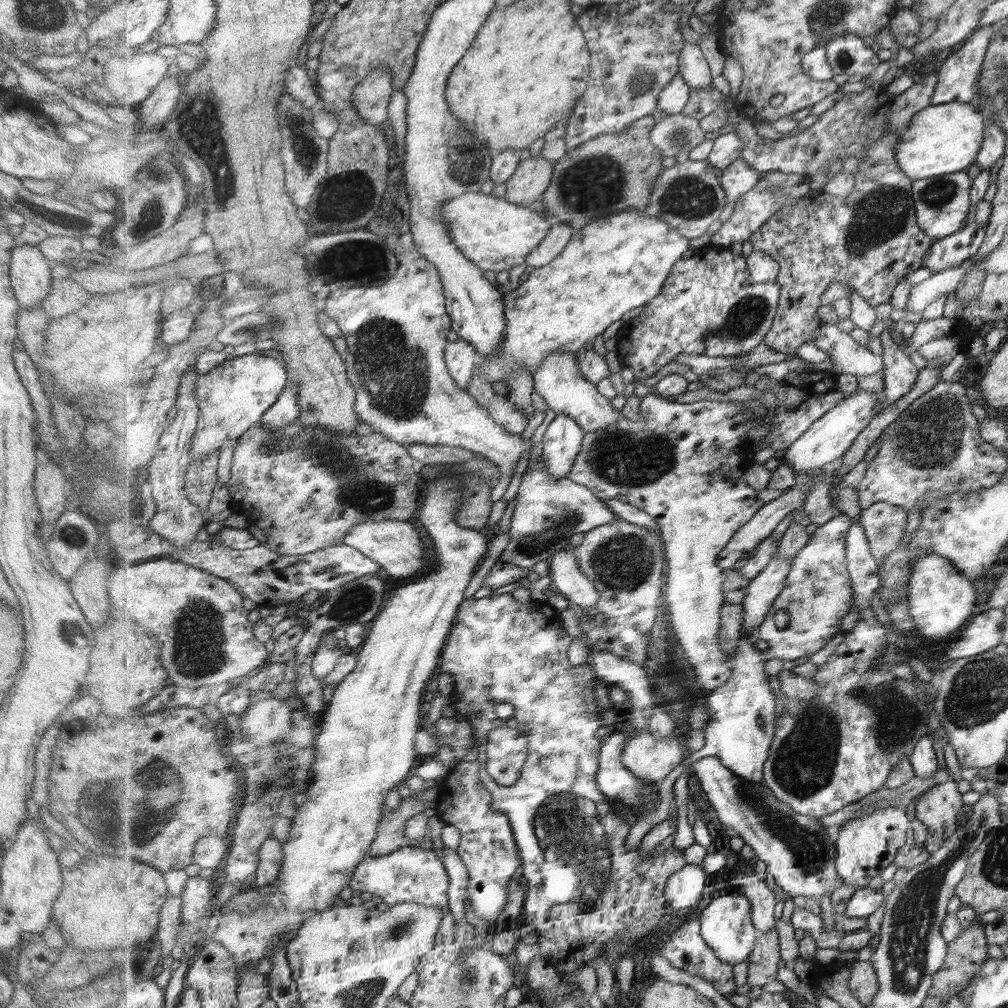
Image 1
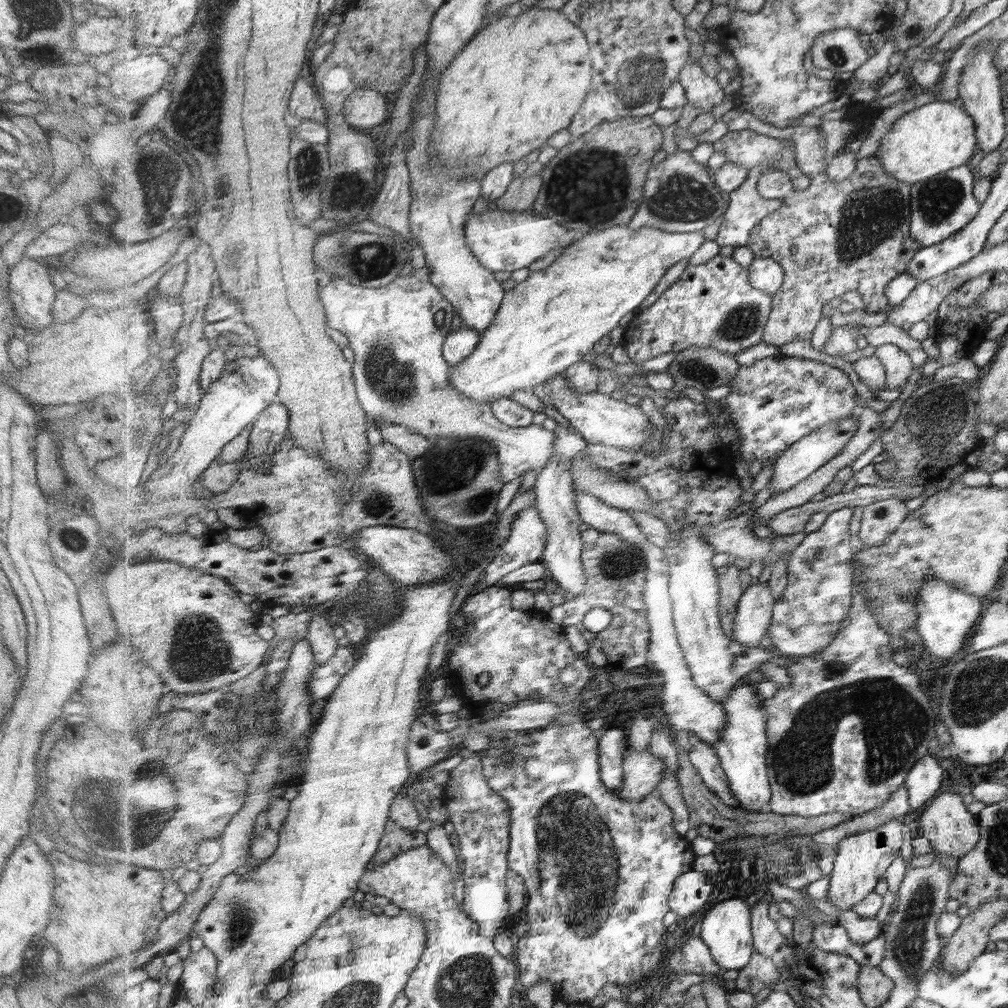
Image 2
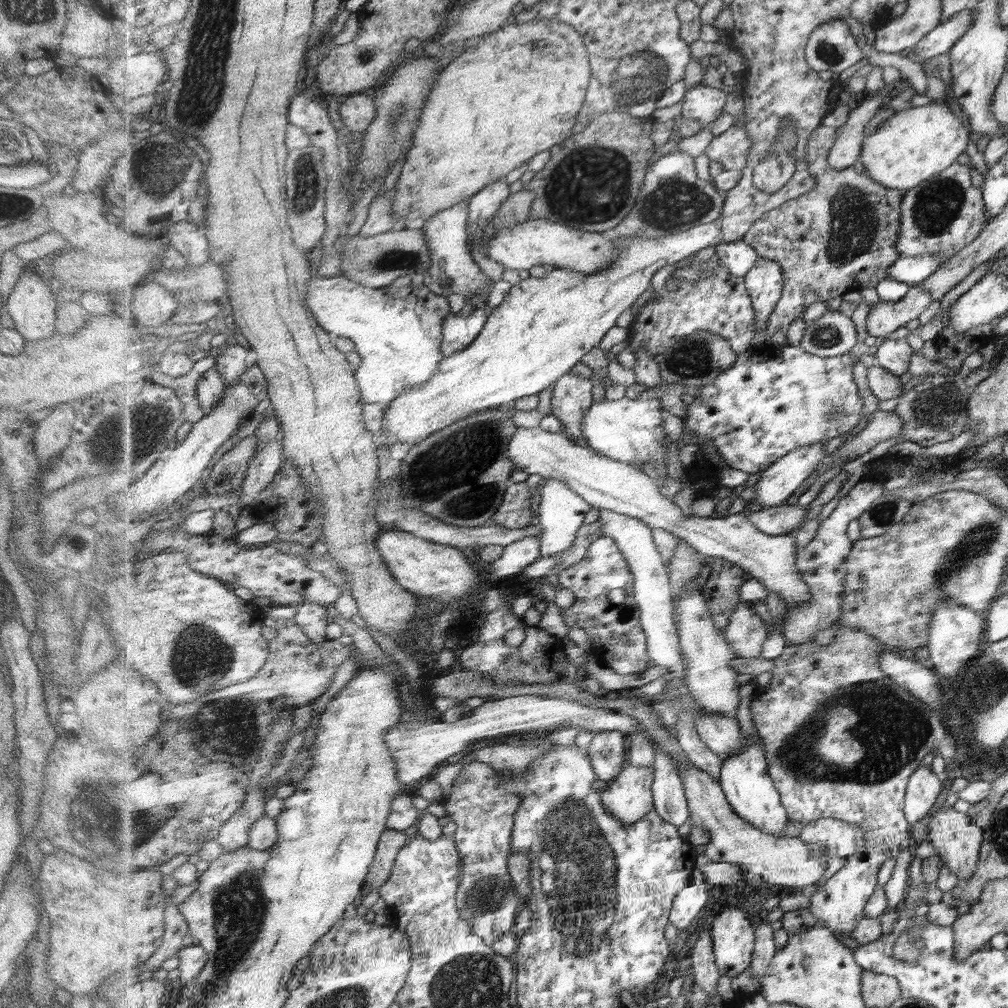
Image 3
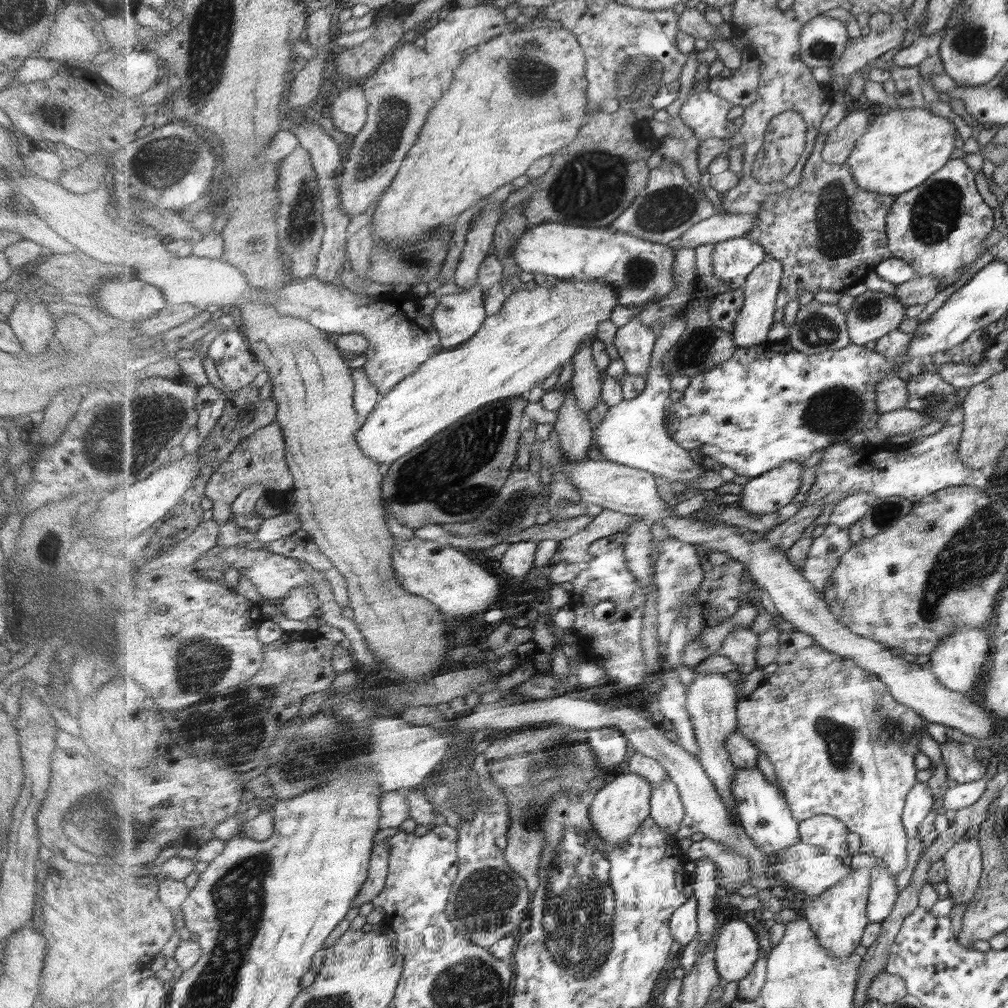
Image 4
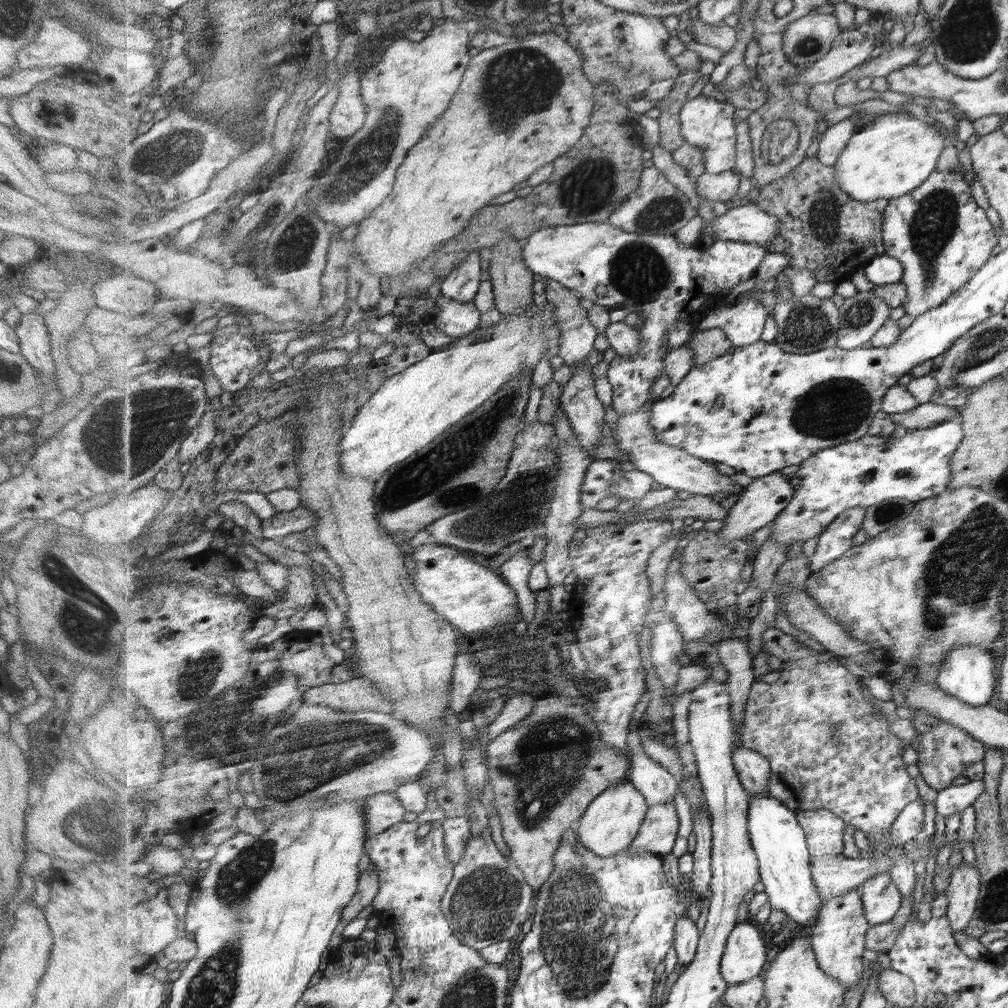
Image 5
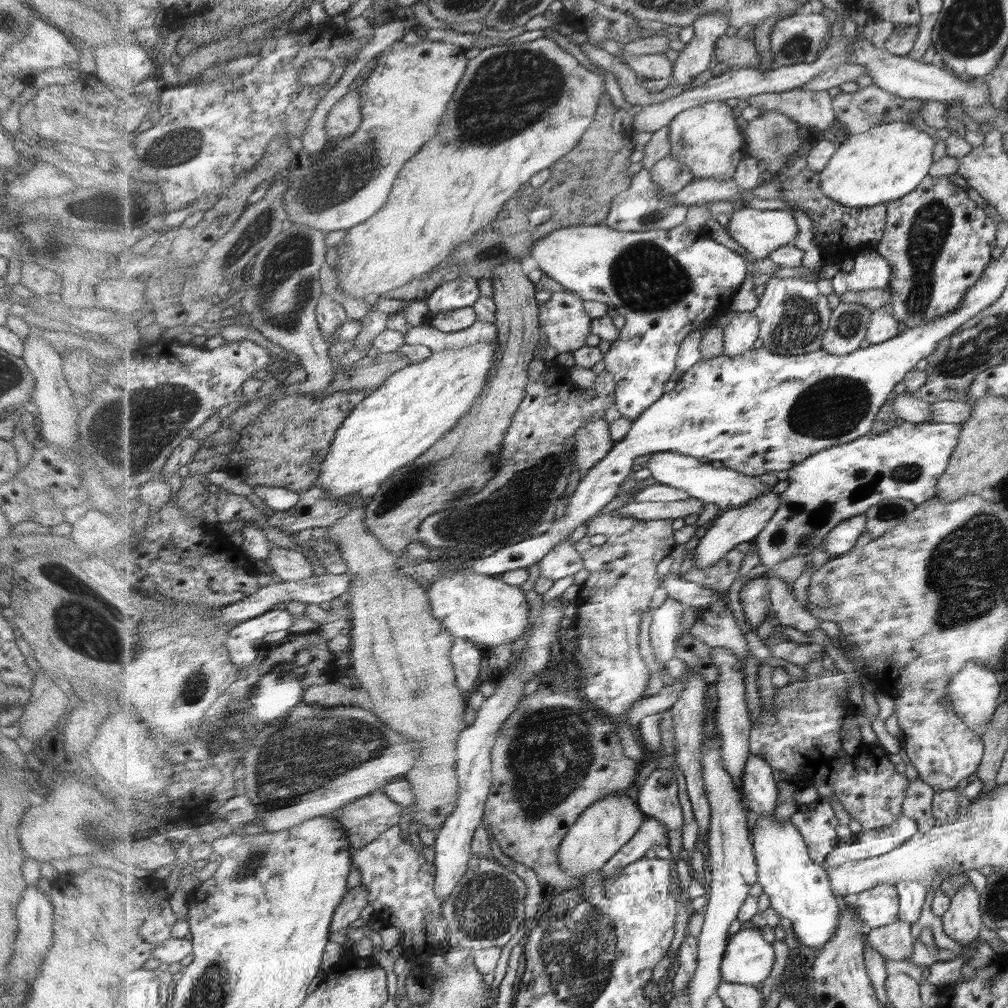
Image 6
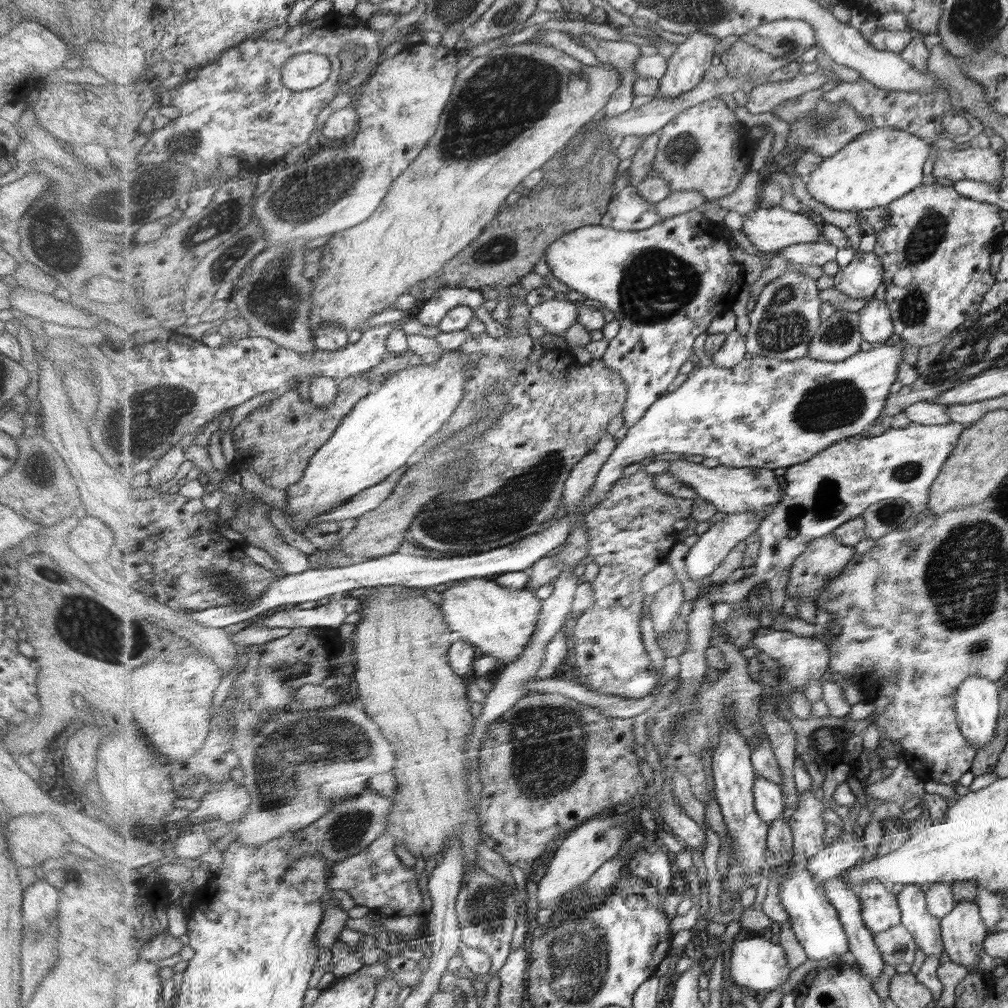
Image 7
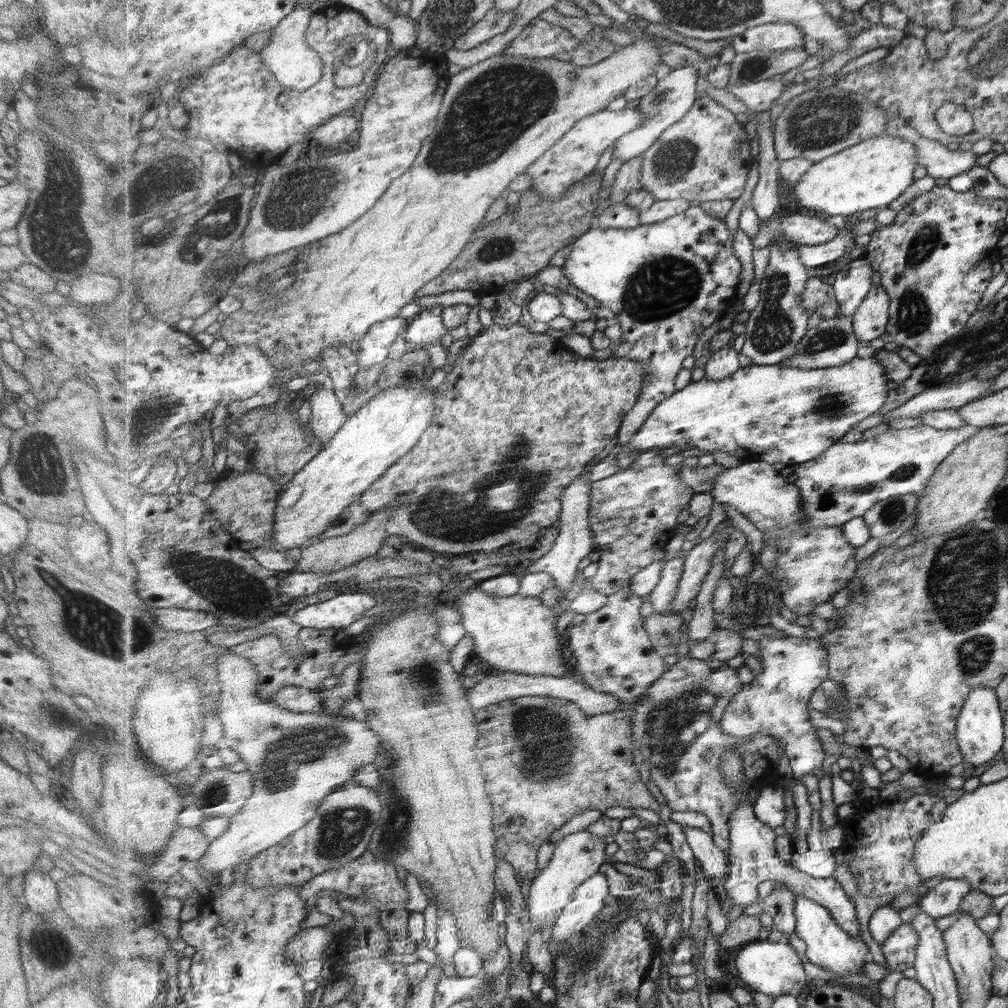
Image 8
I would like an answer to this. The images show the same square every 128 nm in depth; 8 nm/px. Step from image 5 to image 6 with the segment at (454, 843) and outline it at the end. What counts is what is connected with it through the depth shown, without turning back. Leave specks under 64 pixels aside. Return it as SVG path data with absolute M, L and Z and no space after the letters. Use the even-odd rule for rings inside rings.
M557 597L543 606L540 615L535 618L534 626L524 651L519 657L513 656L511 666L506 671L506 676L501 678L495 688L495 692L485 701L478 710L477 718L469 725L458 739L458 778L462 789L459 790L459 801L455 813L447 819L445 825L435 833L435 858L434 865L437 868L437 882L435 882L435 893L440 902L449 900L453 895L453 889L459 885L461 879L469 868L468 862L472 859L474 852L472 840L478 827L486 817L486 803L488 802L493 780L492 780L492 751L499 737L503 723L517 710L518 704L525 694L525 684L536 678L539 672L543 672L549 666L549 658L554 653L547 648L553 648L555 639L561 635L567 622L565 618L565 600Z

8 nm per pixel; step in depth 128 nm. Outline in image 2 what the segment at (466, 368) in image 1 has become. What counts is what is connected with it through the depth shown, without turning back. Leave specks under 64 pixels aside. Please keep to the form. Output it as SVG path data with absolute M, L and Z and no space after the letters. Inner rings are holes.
M462 325L458 330L452 331L447 336L443 354L451 367L463 362L475 352L475 348L480 344L480 336L475 330L467 328L465 325Z

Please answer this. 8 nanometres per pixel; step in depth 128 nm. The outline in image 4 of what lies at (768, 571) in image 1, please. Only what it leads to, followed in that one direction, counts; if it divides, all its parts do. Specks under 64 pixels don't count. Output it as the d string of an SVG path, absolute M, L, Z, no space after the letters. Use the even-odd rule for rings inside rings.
M736 628L727 635L722 647L717 652L738 666L737 671L740 673L739 689L741 684L747 680L747 676L758 668L755 658L757 658L760 636L761 634L753 633L750 628Z

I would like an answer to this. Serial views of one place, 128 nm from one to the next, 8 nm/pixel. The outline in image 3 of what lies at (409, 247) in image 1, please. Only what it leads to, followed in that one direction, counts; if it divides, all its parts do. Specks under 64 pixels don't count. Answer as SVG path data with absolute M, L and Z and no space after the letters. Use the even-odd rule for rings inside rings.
M314 275L307 286L307 307L315 315L319 325L333 338L345 337L353 340L361 363L356 369L359 388L364 404L380 404L388 407L399 398L403 390L427 382L445 358L442 351L445 318L451 314L451 306L445 295L437 295L425 283L410 283L408 286L370 288L337 275L325 278ZM539 426L521 428L512 438L508 457L528 474L554 478L570 486L592 507L638 518L652 529L662 528L686 542L704 557L724 558L743 567L750 577L760 581L768 591L778 592L787 606L799 606L812 597L810 586L796 565L797 540L793 534L769 536L761 532L742 511L725 517L683 516L681 508L662 493L659 484L644 469L616 461L586 446L578 446L565 433L548 432Z

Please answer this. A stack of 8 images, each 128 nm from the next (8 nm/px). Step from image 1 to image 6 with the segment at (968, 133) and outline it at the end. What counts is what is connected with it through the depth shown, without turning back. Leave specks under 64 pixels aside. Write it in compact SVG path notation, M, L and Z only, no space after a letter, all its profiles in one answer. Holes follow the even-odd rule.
M910 122L883 123L842 140L841 146L821 171L821 190L849 208L877 206L906 197L929 176L935 140Z

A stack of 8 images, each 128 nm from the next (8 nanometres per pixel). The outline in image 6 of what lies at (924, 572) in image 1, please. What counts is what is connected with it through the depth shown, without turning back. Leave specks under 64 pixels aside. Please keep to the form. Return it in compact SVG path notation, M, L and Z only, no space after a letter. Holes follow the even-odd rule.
M970 662L966 668L951 680L948 684L948 690L954 711L965 721L967 726L971 727L971 730L983 736L988 729L988 722L992 720L1000 705L999 694L1003 690L999 680L997 680L995 670L985 668L976 662Z

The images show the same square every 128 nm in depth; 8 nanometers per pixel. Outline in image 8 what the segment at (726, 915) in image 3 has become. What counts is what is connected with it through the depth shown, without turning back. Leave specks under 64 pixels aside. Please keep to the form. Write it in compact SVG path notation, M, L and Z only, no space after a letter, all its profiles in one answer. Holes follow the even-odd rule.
M757 940L746 944L739 950L735 966L738 976L746 984L747 988L770 994L771 996L781 996L791 994L795 990L808 991L809 978L807 978L807 970L803 964L803 958L797 954L797 950L790 943L773 943L766 940Z

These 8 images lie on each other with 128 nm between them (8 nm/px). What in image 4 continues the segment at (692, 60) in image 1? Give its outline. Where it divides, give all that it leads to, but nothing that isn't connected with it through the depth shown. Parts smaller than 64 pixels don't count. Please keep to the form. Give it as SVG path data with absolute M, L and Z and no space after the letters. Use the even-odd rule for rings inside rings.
M709 88L689 96L680 110L680 118L685 121L697 138L730 138L736 134L737 124L729 120L729 112L734 104Z

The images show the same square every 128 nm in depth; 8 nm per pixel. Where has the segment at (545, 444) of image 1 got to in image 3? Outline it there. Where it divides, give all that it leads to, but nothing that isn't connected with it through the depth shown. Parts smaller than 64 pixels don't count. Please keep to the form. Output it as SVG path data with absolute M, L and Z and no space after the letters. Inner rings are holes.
M547 478L541 489L541 501L537 514L537 522L542 526L542 534L540 535L542 556L552 557L571 552L573 542L578 537L578 530L585 524L585 518L591 512L591 508L591 504L570 486L560 480Z

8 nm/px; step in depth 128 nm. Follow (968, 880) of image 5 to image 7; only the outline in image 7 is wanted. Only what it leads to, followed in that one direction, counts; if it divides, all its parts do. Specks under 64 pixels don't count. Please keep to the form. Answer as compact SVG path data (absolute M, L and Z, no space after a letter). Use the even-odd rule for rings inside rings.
M959 902L958 905L940 922L942 928L942 937L944 940L944 947L949 956L949 960L955 964L962 964L968 968L969 972L977 972L977 964L981 967L979 962L979 952L984 950L984 940L990 931L985 926L981 914L979 914L979 906L974 902Z

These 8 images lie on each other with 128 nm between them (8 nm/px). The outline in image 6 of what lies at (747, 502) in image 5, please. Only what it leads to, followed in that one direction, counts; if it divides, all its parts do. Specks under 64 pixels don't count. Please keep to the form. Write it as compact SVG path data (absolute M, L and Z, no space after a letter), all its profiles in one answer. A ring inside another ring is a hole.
M768 490L756 500L748 502L741 508L732 508L722 513L706 531L705 536L699 541L695 549L695 560L699 568L707 568L718 564L722 558L731 553L735 547L743 543L752 543L763 532L763 529L769 524L769 521L775 516L780 505L780 494L775 490Z

